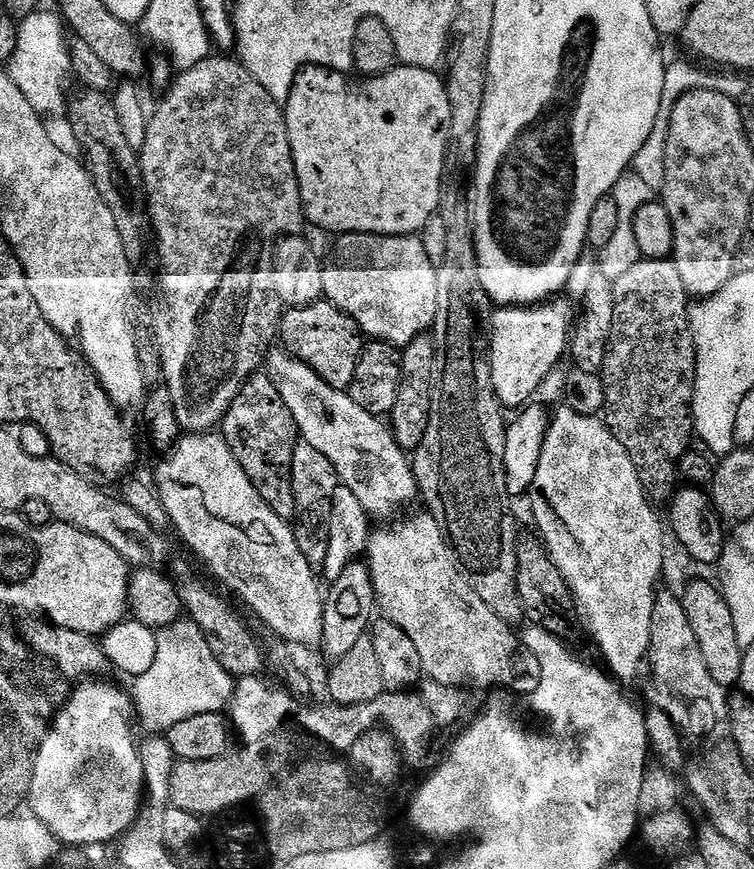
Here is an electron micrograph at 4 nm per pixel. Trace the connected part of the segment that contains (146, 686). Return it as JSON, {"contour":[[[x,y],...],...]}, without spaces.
{"contour":[[[177,622],[165,627],[165,630],[159,635],[156,658],[154,658],[152,667],[144,674],[135,677],[132,697],[138,724],[139,727],[141,724],[141,731],[144,734],[169,733],[177,722],[184,721],[191,713],[211,709],[215,705],[212,703],[216,700],[227,701],[235,692],[235,677],[230,676],[210,649],[192,648],[186,644],[186,632],[181,626],[182,624]]]}

